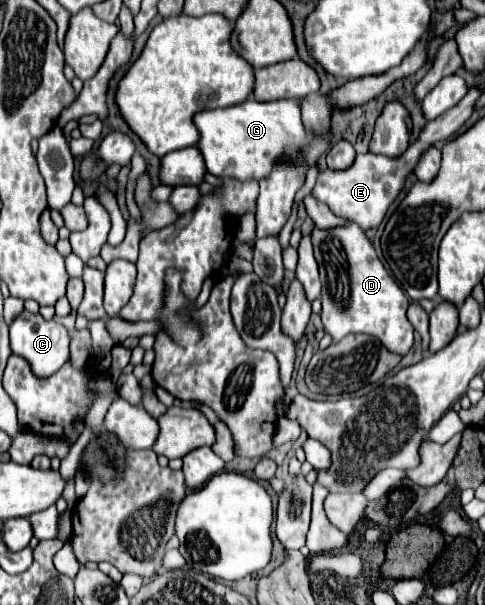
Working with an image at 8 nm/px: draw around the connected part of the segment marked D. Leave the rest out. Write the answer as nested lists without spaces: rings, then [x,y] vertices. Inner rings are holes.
[[[357,223],[329,231],[313,229],[313,247],[323,283],[321,321],[325,333],[329,333],[333,341],[341,341],[347,333],[367,333],[379,337],[389,351],[405,355],[413,345],[413,325],[405,315],[409,299],[377,257],[365,231]]]

